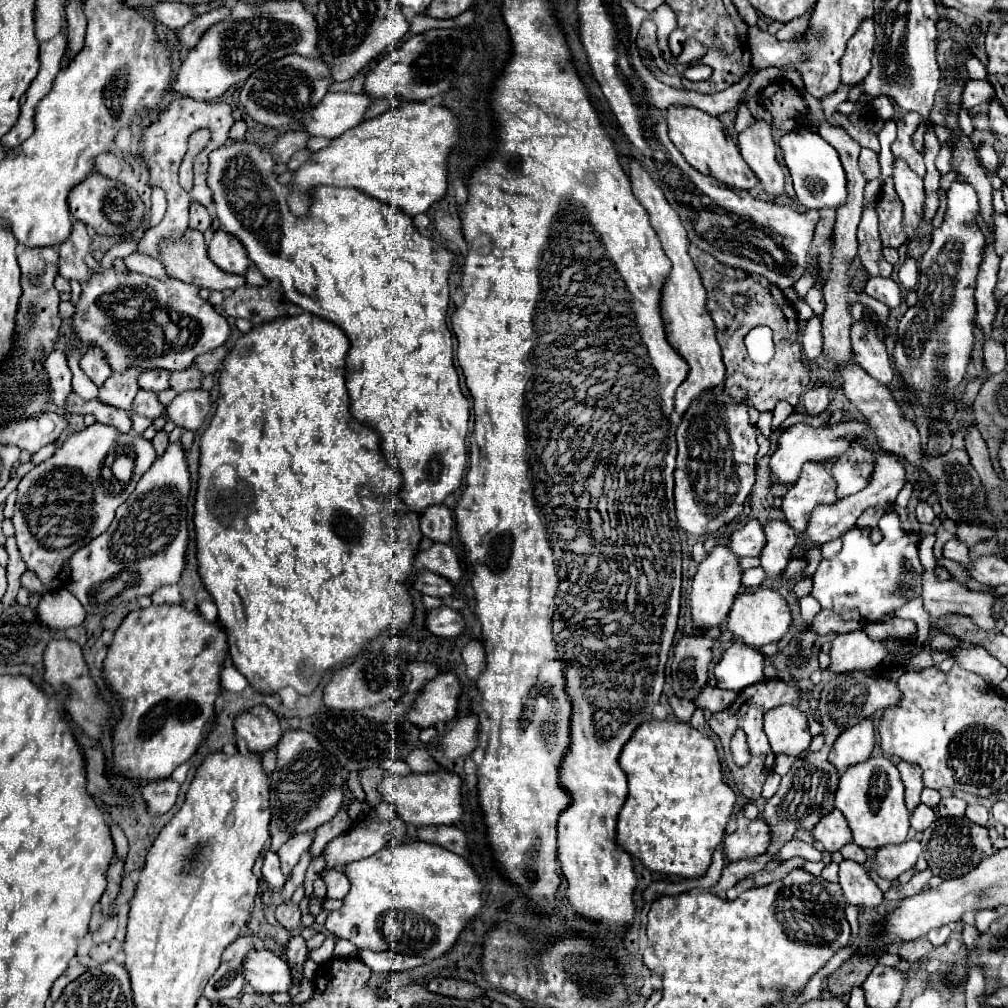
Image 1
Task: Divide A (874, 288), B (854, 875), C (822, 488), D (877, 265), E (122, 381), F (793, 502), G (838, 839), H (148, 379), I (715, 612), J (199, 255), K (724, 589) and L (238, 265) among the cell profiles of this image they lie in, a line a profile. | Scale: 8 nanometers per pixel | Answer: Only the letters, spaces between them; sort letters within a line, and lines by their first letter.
A
B
C F
D
E
G
H
I K
J
L

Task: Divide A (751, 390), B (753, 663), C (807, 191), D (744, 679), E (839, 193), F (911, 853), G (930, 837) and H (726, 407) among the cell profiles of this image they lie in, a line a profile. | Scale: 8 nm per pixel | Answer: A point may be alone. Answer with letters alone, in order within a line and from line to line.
A
B D
C E
F
G
H

